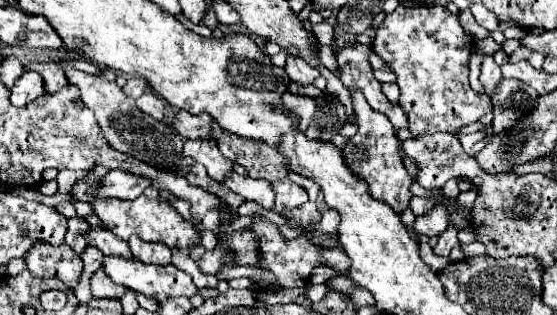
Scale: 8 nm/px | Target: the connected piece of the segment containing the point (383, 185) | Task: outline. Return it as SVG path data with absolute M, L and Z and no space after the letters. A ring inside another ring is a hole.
M351 92L353 98L353 110L357 116L357 134L353 138L347 140L345 148L343 148L343 158L347 162L347 168L351 168L351 172L359 178L363 178L369 186L369 192L373 194L375 200L383 200L387 202L397 214L401 214L403 210L409 208L409 202L413 198L411 194L411 184L415 182L415 176L411 176L403 164L401 152L399 152L399 138L395 136L395 130L389 122L387 116L383 116L381 112L371 110L371 106L367 104L367 100L363 98L361 92Z

